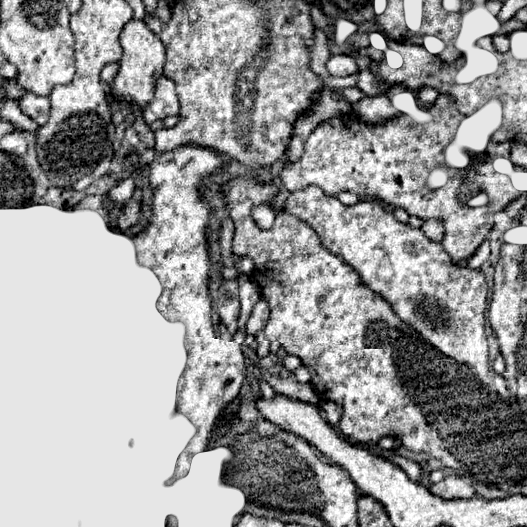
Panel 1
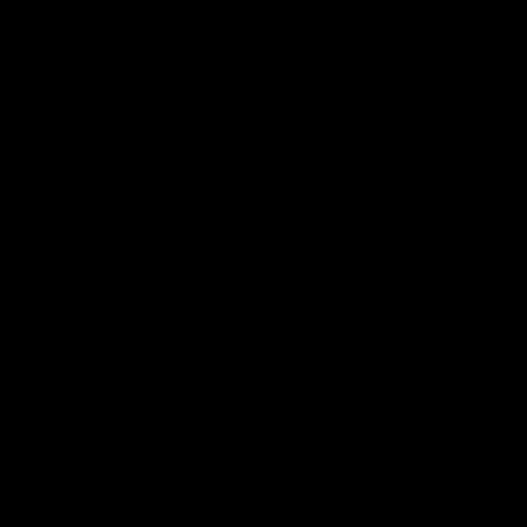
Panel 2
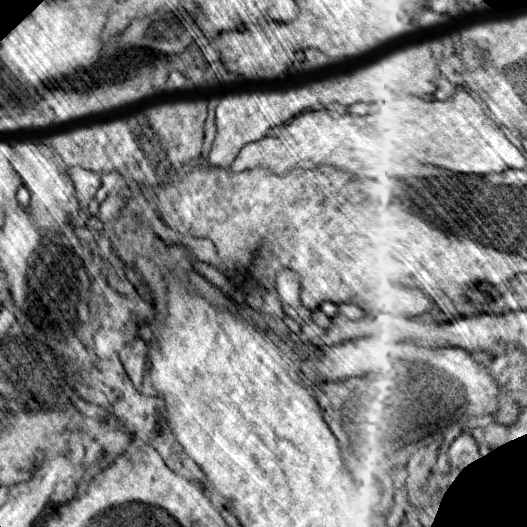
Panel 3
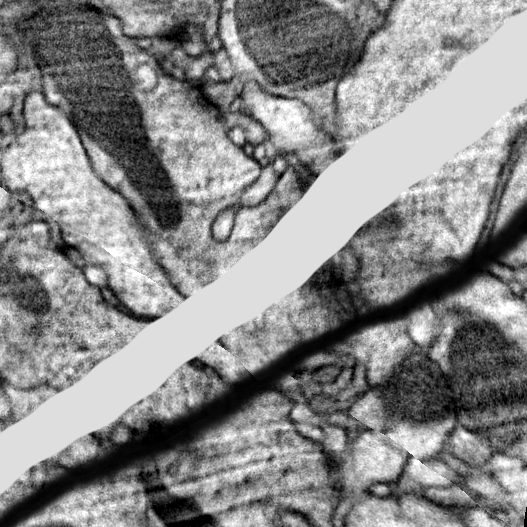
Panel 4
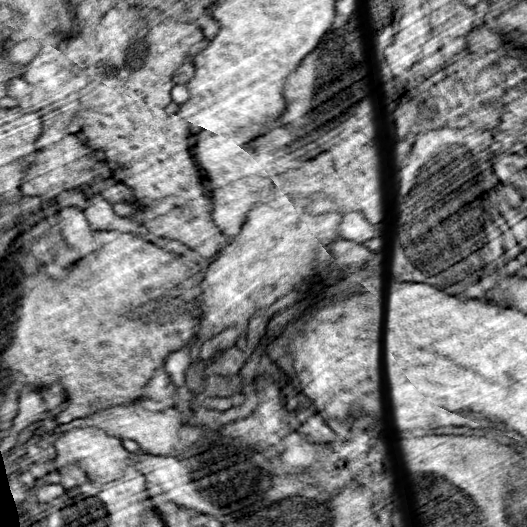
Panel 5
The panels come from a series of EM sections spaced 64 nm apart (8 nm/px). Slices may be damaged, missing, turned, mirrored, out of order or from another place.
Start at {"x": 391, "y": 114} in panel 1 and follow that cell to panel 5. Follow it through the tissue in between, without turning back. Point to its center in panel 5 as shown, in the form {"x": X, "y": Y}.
{"x": 113, "y": 190}

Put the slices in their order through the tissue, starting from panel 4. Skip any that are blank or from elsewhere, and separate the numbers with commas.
4, 5, 3, 1

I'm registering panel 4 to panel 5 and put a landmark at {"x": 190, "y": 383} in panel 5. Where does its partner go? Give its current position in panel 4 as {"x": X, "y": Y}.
{"x": 330, "y": 410}

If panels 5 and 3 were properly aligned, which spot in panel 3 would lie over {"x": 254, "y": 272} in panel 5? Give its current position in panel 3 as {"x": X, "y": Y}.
{"x": 213, "y": 215}

